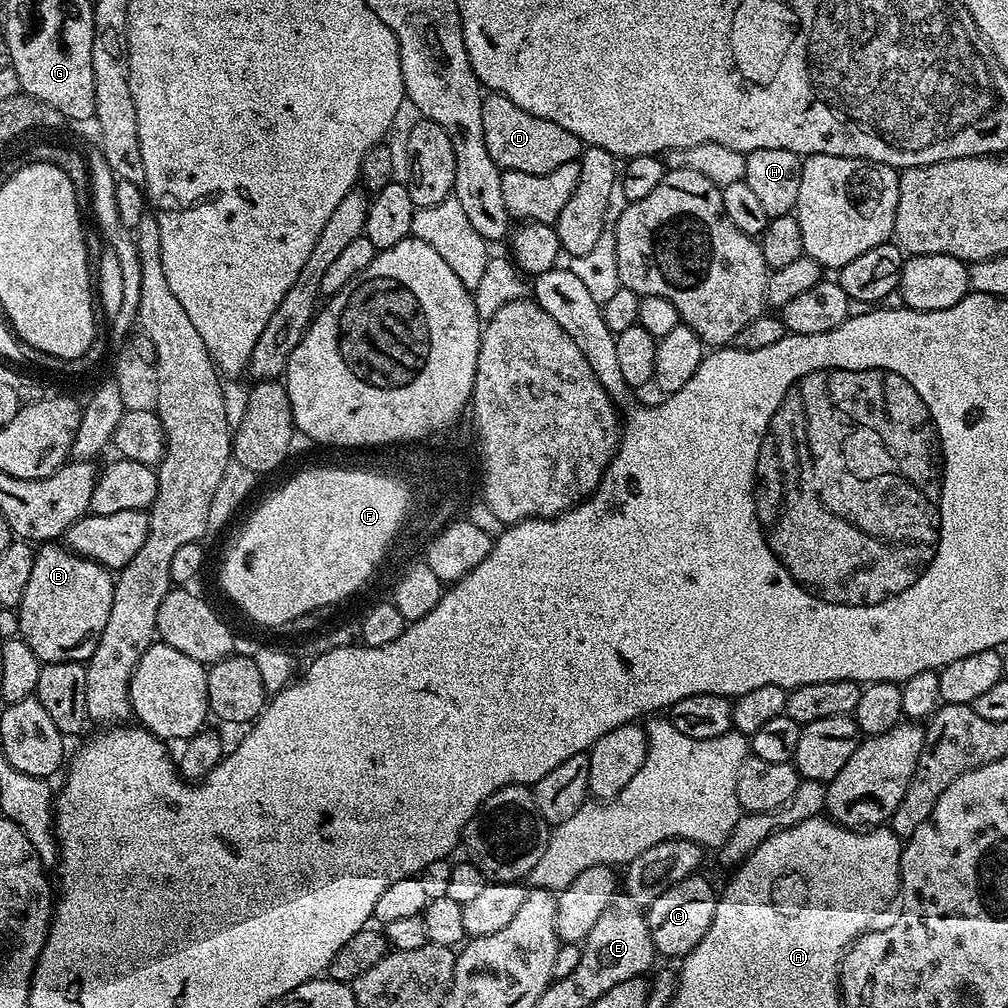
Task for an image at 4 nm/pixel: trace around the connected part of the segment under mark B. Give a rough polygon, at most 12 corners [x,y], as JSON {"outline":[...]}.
{"outline":[[60,542],[36,548],[20,636],[44,664],[87,662],[114,576]]}

